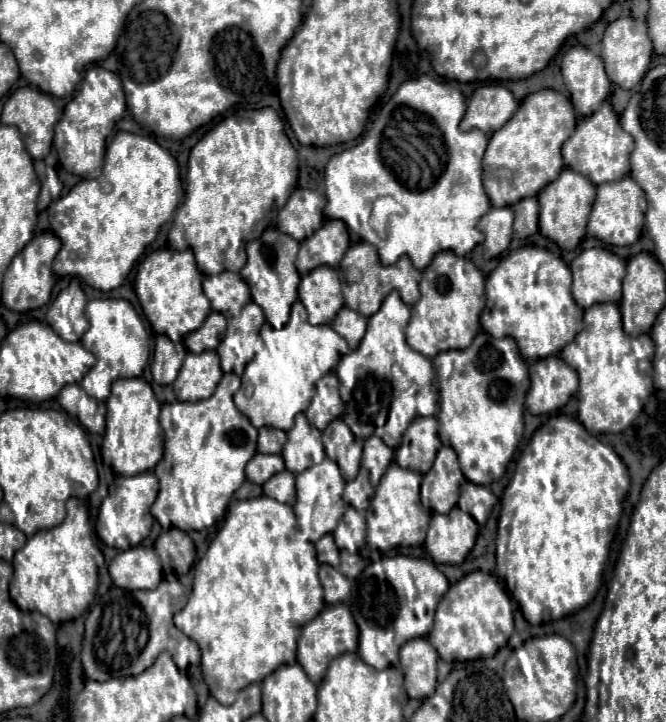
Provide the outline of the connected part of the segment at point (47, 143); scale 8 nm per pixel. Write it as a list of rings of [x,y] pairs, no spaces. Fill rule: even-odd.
[[[21,87],[7,99],[7,103],[3,107],[3,113],[1,113],[1,123],[17,127],[21,131],[21,137],[23,137],[31,157],[33,159],[43,159],[51,149],[53,127],[59,121],[59,115],[61,115],[61,111],[49,95],[45,95],[45,93],[41,93],[33,87]]]

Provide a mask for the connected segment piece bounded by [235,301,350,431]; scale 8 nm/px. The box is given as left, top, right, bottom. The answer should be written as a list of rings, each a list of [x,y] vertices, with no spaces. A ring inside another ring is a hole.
[[[301,301],[293,303],[291,319],[281,329],[273,329],[269,323],[265,323],[261,327],[261,339],[265,347],[245,367],[241,389],[235,393],[235,405],[255,427],[269,425],[289,431],[295,425],[295,415],[309,407],[313,385],[325,373],[333,371],[339,359],[350,349],[347,341],[329,325],[311,325]]]

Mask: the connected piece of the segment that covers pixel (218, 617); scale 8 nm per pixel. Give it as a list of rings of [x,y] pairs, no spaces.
[[[261,495],[247,501],[233,501],[221,531],[211,541],[203,559],[195,565],[195,581],[187,605],[173,617],[175,627],[197,641],[201,649],[203,679],[221,705],[231,705],[243,687],[261,683],[279,665],[295,665],[301,627],[325,607],[323,589],[317,577],[319,563],[315,559],[315,549],[311,543],[291,539],[295,525],[293,507],[273,501],[271,497]]]

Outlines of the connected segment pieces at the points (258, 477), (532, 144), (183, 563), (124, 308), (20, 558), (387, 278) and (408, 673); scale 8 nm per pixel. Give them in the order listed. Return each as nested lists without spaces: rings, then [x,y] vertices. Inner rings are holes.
[[[255,453],[253,459],[245,467],[245,475],[251,483],[263,485],[269,477],[275,473],[285,471],[285,461],[281,455],[265,455],[265,453]]]
[[[543,89],[527,95],[517,113],[493,133],[485,157],[482,159],[482,178],[485,191],[495,207],[515,205],[521,197],[537,195],[549,181],[557,179],[557,173],[563,169],[561,145],[569,139],[569,133],[575,129],[575,109],[571,101],[553,91]],[[503,175],[509,175],[509,181],[499,183]]]
[[[177,528],[162,531],[153,551],[160,557],[165,573],[185,575],[195,561],[195,547],[193,547],[191,537],[185,531]],[[158,542],[166,543],[167,549],[158,547],[158,544],[163,544]]]
[[[95,299],[87,303],[85,315],[89,319],[89,329],[81,343],[97,357],[97,361],[109,365],[109,377],[139,377],[149,361],[149,335],[133,305],[125,299]]]
[[[69,499],[65,521],[59,527],[35,533],[25,547],[15,553],[10,597],[22,611],[37,610],[47,615],[53,623],[71,621],[85,613],[85,609],[93,602],[99,569],[103,564],[104,557],[95,543],[85,501]]]
[[[361,241],[349,247],[349,251],[345,253],[339,269],[339,279],[341,279],[341,287],[343,287],[343,297],[345,297],[345,305],[365,317],[371,317],[373,313],[377,313],[377,309],[381,307],[381,301],[395,289],[399,291],[401,299],[407,305],[415,305],[417,297],[419,297],[419,279],[421,279],[421,271],[413,267],[413,263],[409,261],[409,257],[401,257],[395,265],[381,265],[379,257],[377,257],[377,249],[373,249],[373,245]]]
[[[425,637],[407,641],[399,651],[399,668],[403,669],[404,685],[411,699],[425,699],[435,693],[437,685],[437,651]]]

